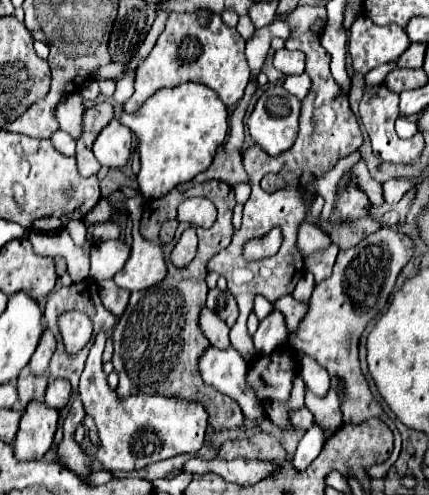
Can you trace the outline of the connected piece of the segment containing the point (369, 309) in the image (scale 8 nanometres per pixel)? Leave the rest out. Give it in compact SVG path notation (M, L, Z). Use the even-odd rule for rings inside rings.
M381 227L363 243L339 251L333 273L323 283L315 285L311 301L309 301L309 313L301 321L299 331L295 335L289 335L289 343L295 351L301 351L309 357L313 357L321 367L329 371L331 377L337 377L341 381L339 393L339 407L343 413L343 423L361 423L371 417L379 417L383 423L389 425L389 429L395 435L395 449L391 453L391 459L385 463L373 465L367 469L367 475L371 479L383 479L389 467L397 461L401 451L401 435L393 421L385 415L385 411L379 407L379 403L373 399L369 385L359 369L357 359L357 345L359 337L365 329L365 325L379 315L379 311L387 305L387 297L395 287L395 279L399 271L407 265L407 261L413 255L413 241L405 233L393 229L393 227Z

